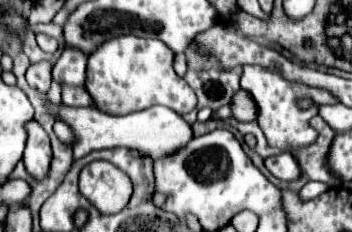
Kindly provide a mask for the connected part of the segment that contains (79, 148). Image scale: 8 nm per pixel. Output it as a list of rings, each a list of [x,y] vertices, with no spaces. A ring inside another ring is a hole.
[[[45,103],[49,115],[53,115],[55,119],[67,123],[73,131],[73,161],[85,157],[87,153],[95,151],[95,149],[113,149],[113,147],[127,147],[127,149],[135,149],[139,153],[145,153],[147,157],[155,159],[163,159],[169,157],[171,153],[177,153],[181,147],[187,145],[189,139],[193,139],[193,131],[191,125],[187,121],[183,121],[181,115],[173,113],[167,107],[155,105],[143,111],[143,119],[145,121],[137,121],[137,113],[129,113],[123,117],[113,117],[107,115],[95,107],[69,107],[69,105],[51,105]]]

